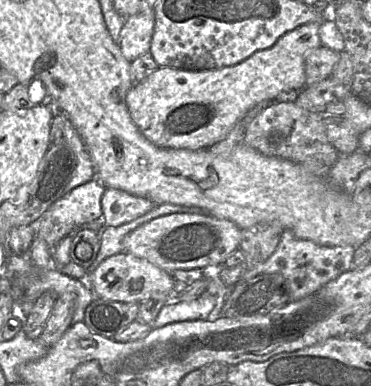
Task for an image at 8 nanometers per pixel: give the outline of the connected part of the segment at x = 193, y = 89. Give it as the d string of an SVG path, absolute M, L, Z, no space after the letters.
M313 21L301 24L280 36L272 46L257 50L233 65L214 69L157 67L143 80L135 83L126 95L126 105L133 122L156 146L191 150L208 148L223 139L257 104L267 100L275 101L282 93L300 91L305 87L305 57L310 50L322 45L318 33L320 23Z

